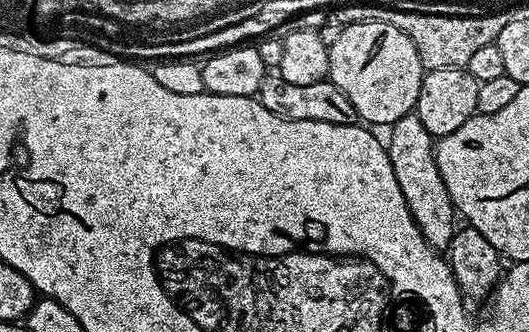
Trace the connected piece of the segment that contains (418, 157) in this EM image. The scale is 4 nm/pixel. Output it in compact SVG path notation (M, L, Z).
M417 112L400 118L395 125L389 126L388 133L390 141L386 145L386 153L390 157L392 171L396 171L396 183L400 183L400 191L404 191L404 203L408 203L408 211L412 211L412 219L423 239L435 251L444 251L452 243L456 210L448 195L448 187L444 187L444 179L440 179L440 167L436 167L435 138L430 136L428 127L420 123Z

